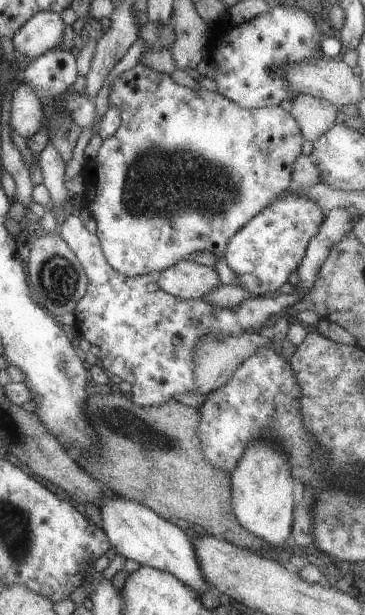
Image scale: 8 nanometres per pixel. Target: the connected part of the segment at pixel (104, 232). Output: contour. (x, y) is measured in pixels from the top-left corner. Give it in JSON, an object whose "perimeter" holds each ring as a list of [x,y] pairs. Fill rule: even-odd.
{"perimeter":[[[139,62],[114,78],[109,87],[107,99],[108,106],[117,107],[117,111],[119,111],[119,126],[111,136],[101,141],[97,155],[84,161],[81,171],[84,182],[82,208],[86,209],[95,221],[96,235],[105,261],[115,271],[119,271],[121,275],[133,277],[163,271],[175,262],[186,259],[193,251],[207,251],[207,253],[212,253],[217,257],[214,269],[215,273],[218,274],[220,283],[239,287],[239,277],[227,267],[224,260],[225,244],[235,231],[245,225],[248,219],[251,219],[263,207],[275,200],[275,197],[283,195],[293,184],[291,180],[293,161],[301,155],[301,143],[304,141],[295,119],[291,117],[289,112],[285,112],[281,106],[255,109],[239,107],[239,105],[229,101],[215,89],[200,88],[195,90],[179,85],[170,76],[153,71],[153,69],[149,69],[149,67]]]}

